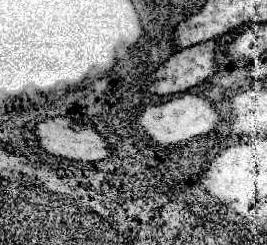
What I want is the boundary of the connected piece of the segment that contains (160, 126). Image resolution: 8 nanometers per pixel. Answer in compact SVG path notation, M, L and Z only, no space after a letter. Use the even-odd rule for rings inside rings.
M198 95L174 97L174 99L166 101L166 103L160 103L160 105L154 105L154 107L146 107L144 113L140 113L136 117L136 123L144 129L144 133L156 145L172 145L172 143L180 143L180 141L188 141L188 139L206 135L206 133L210 133L214 129L214 125L218 121L220 121L218 109L206 97L198 97Z

